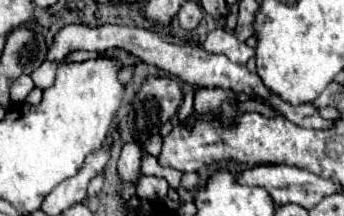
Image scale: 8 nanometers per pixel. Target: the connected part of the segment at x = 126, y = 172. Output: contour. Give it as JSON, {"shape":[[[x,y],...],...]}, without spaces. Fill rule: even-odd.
{"shape":[[[125,143],[119,157],[119,175],[123,181],[135,181],[139,177],[143,155],[145,153],[137,143]]]}

